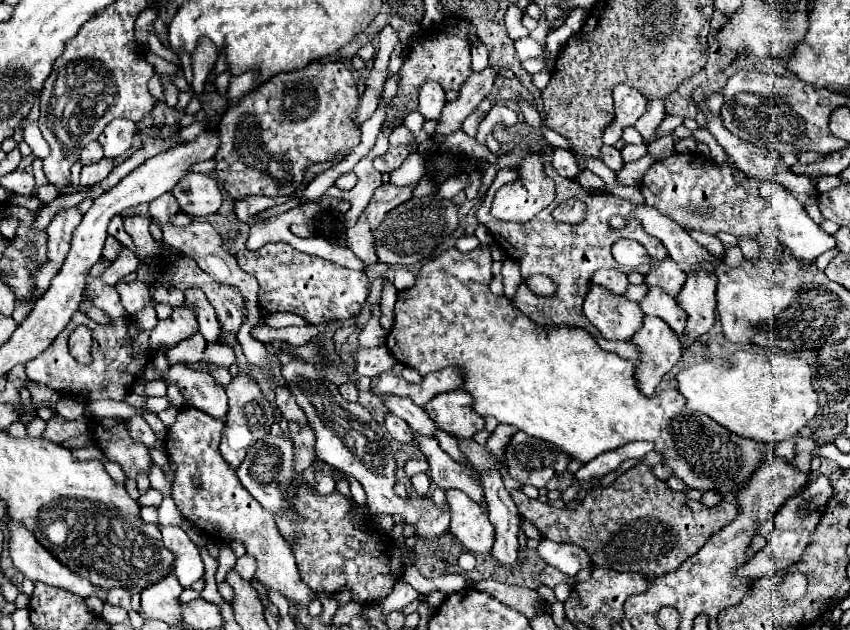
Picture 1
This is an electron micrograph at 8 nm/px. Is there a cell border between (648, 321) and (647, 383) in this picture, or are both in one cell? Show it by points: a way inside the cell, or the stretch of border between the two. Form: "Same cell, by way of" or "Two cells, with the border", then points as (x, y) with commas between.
Same cell, by way of (656, 334), (648, 380)

